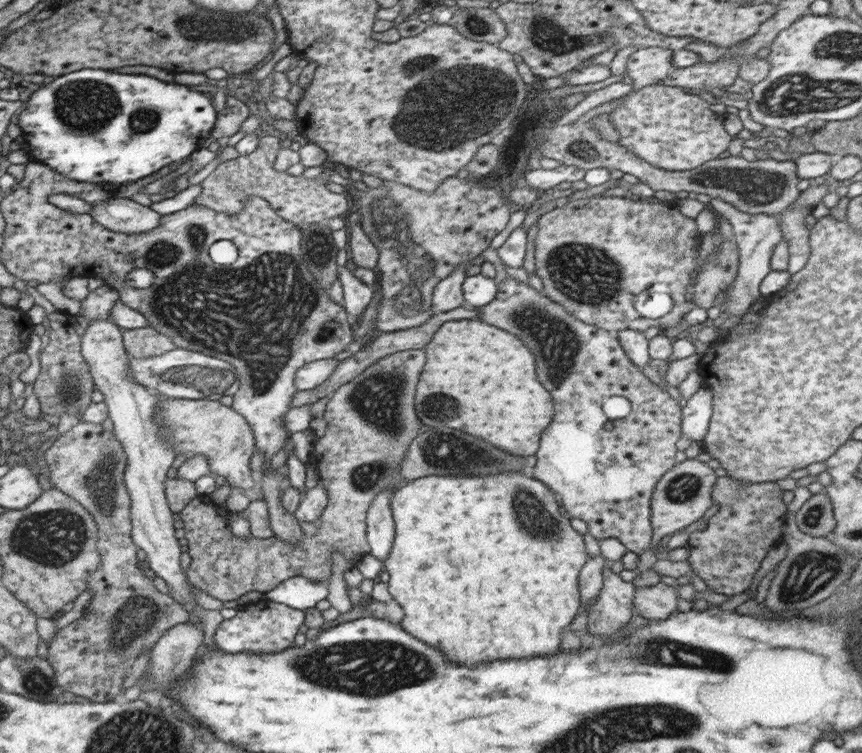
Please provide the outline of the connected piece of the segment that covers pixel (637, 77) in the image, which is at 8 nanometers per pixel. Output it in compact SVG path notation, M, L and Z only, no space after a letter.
M648 47L630 54L625 73L634 81L632 92L656 84L670 75L675 69L672 53L674 51L666 48Z

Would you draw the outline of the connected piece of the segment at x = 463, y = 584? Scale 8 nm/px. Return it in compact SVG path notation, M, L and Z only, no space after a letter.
M502 472L490 476L442 476L434 473L424 476L396 488L391 500L391 511L395 522L395 537L388 559L384 561L388 590L392 598L402 607L404 617L400 625L416 637L436 649L440 648L450 660L460 664L476 664L494 658L516 658L516 656L534 656L534 654L554 654L562 643L562 629L574 622L578 608L582 606L579 587L580 569L589 558L584 537L570 525L570 520L559 510L554 491L542 481L534 479L525 472Z

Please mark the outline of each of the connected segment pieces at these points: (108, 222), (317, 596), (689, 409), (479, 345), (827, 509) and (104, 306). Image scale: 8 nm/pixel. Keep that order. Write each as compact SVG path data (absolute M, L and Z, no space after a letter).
M111 193L103 201L92 204L89 214L104 228L124 234L148 232L160 224L161 218L161 214L150 207L128 198L116 197L115 193Z
M304 576L288 577L288 580L282 581L265 593L265 597L296 610L314 608L320 600L326 599L329 583L329 578L322 582L312 582Z
M701 383L700 387L687 401L682 401L681 435L690 441L702 441L708 432L713 412L713 393Z
M480 318L445 322L433 336L432 342L426 346L426 366L416 388L416 416L420 422L432 428L446 426L462 430L514 456L525 458L535 454L539 450L540 434L552 422L555 411L550 394L536 378L534 354L522 344L522 340Z
M826 492L813 494L795 514L798 528L815 537L824 537L836 528L833 506Z
M103 285L90 291L86 298L81 300L78 316L84 316L88 322L94 320L108 320L112 305L120 301L120 292L114 288Z

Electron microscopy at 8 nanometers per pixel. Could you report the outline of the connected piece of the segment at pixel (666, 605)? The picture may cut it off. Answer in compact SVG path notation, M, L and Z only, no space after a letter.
M660 581L653 586L635 587L634 614L642 620L657 621L668 618L678 609L677 588Z

